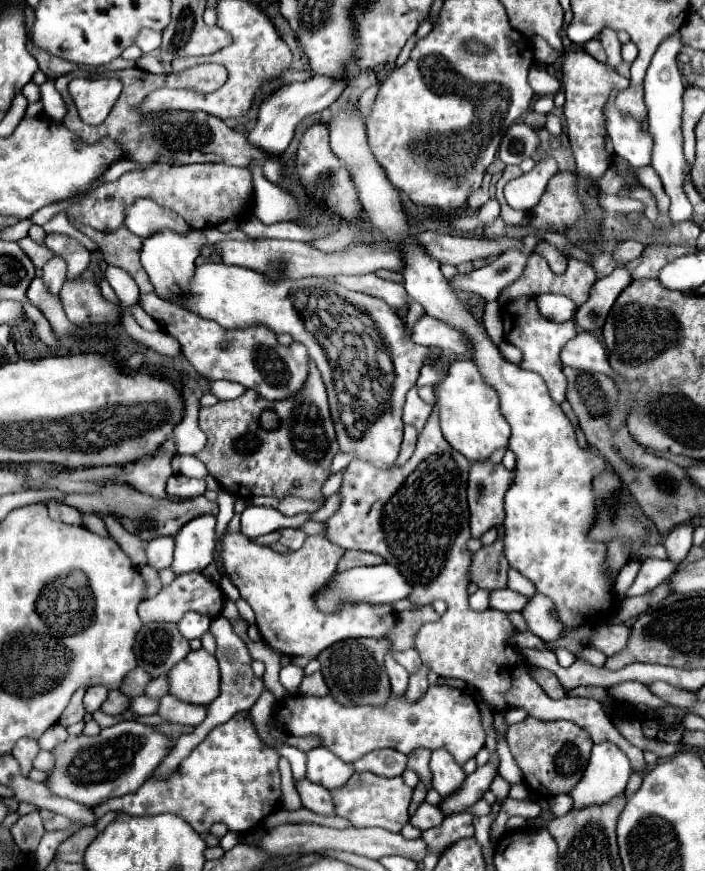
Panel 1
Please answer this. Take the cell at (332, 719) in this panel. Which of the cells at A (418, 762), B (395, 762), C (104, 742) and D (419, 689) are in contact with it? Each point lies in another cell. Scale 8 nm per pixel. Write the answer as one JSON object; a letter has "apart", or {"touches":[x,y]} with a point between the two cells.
{"A":{"touches":[419,747]},"B":{"touches":[381,748]},"C":"apart","D":{"touches":[417,700]}}

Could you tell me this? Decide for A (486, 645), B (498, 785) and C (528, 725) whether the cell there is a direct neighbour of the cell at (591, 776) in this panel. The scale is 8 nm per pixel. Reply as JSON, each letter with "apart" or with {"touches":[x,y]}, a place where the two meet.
{"A":{"touches":[620,750]},"B":"apart","C":{"touches":[584,770]}}

